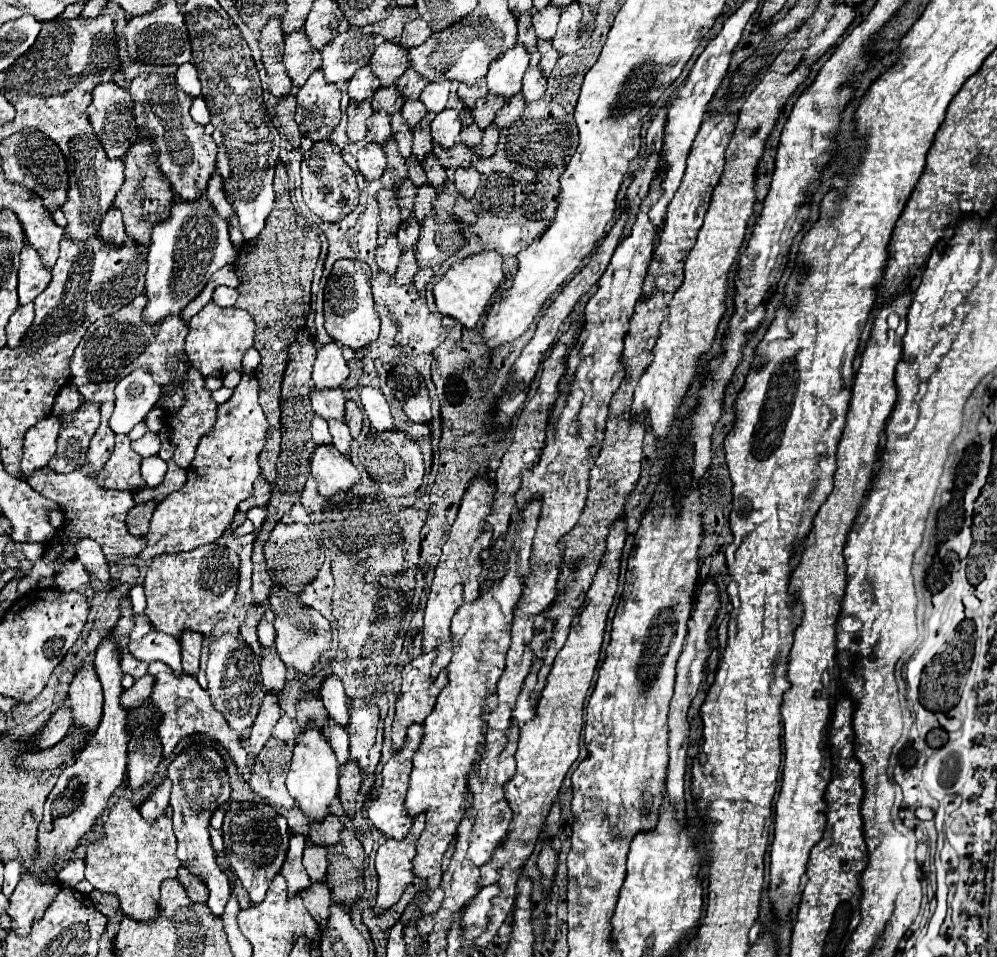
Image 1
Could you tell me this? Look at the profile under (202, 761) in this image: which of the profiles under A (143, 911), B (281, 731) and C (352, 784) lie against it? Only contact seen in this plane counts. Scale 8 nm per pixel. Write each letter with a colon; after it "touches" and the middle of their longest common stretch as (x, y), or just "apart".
A: touches (175, 839)
B: apart
C: apart

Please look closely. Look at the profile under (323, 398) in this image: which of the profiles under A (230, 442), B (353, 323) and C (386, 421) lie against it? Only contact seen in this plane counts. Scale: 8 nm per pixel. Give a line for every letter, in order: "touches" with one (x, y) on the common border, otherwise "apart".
A: apart
B: apart
C: apart

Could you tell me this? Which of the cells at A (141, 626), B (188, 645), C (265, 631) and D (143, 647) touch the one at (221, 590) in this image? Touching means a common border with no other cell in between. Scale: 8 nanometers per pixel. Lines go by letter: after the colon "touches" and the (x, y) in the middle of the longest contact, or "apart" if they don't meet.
A: touches (147, 619)
B: touches (191, 632)
C: apart
D: touches (165, 633)

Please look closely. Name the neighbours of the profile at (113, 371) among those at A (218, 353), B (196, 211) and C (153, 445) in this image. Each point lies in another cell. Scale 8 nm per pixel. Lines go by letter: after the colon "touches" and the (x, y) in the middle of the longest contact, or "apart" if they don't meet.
A: touches (183, 344)
B: touches (145, 321)
C: apart

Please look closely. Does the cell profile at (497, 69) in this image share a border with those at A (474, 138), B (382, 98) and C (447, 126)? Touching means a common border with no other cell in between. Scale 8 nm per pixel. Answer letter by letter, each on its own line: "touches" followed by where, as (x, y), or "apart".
A: apart
B: apart
C: apart

